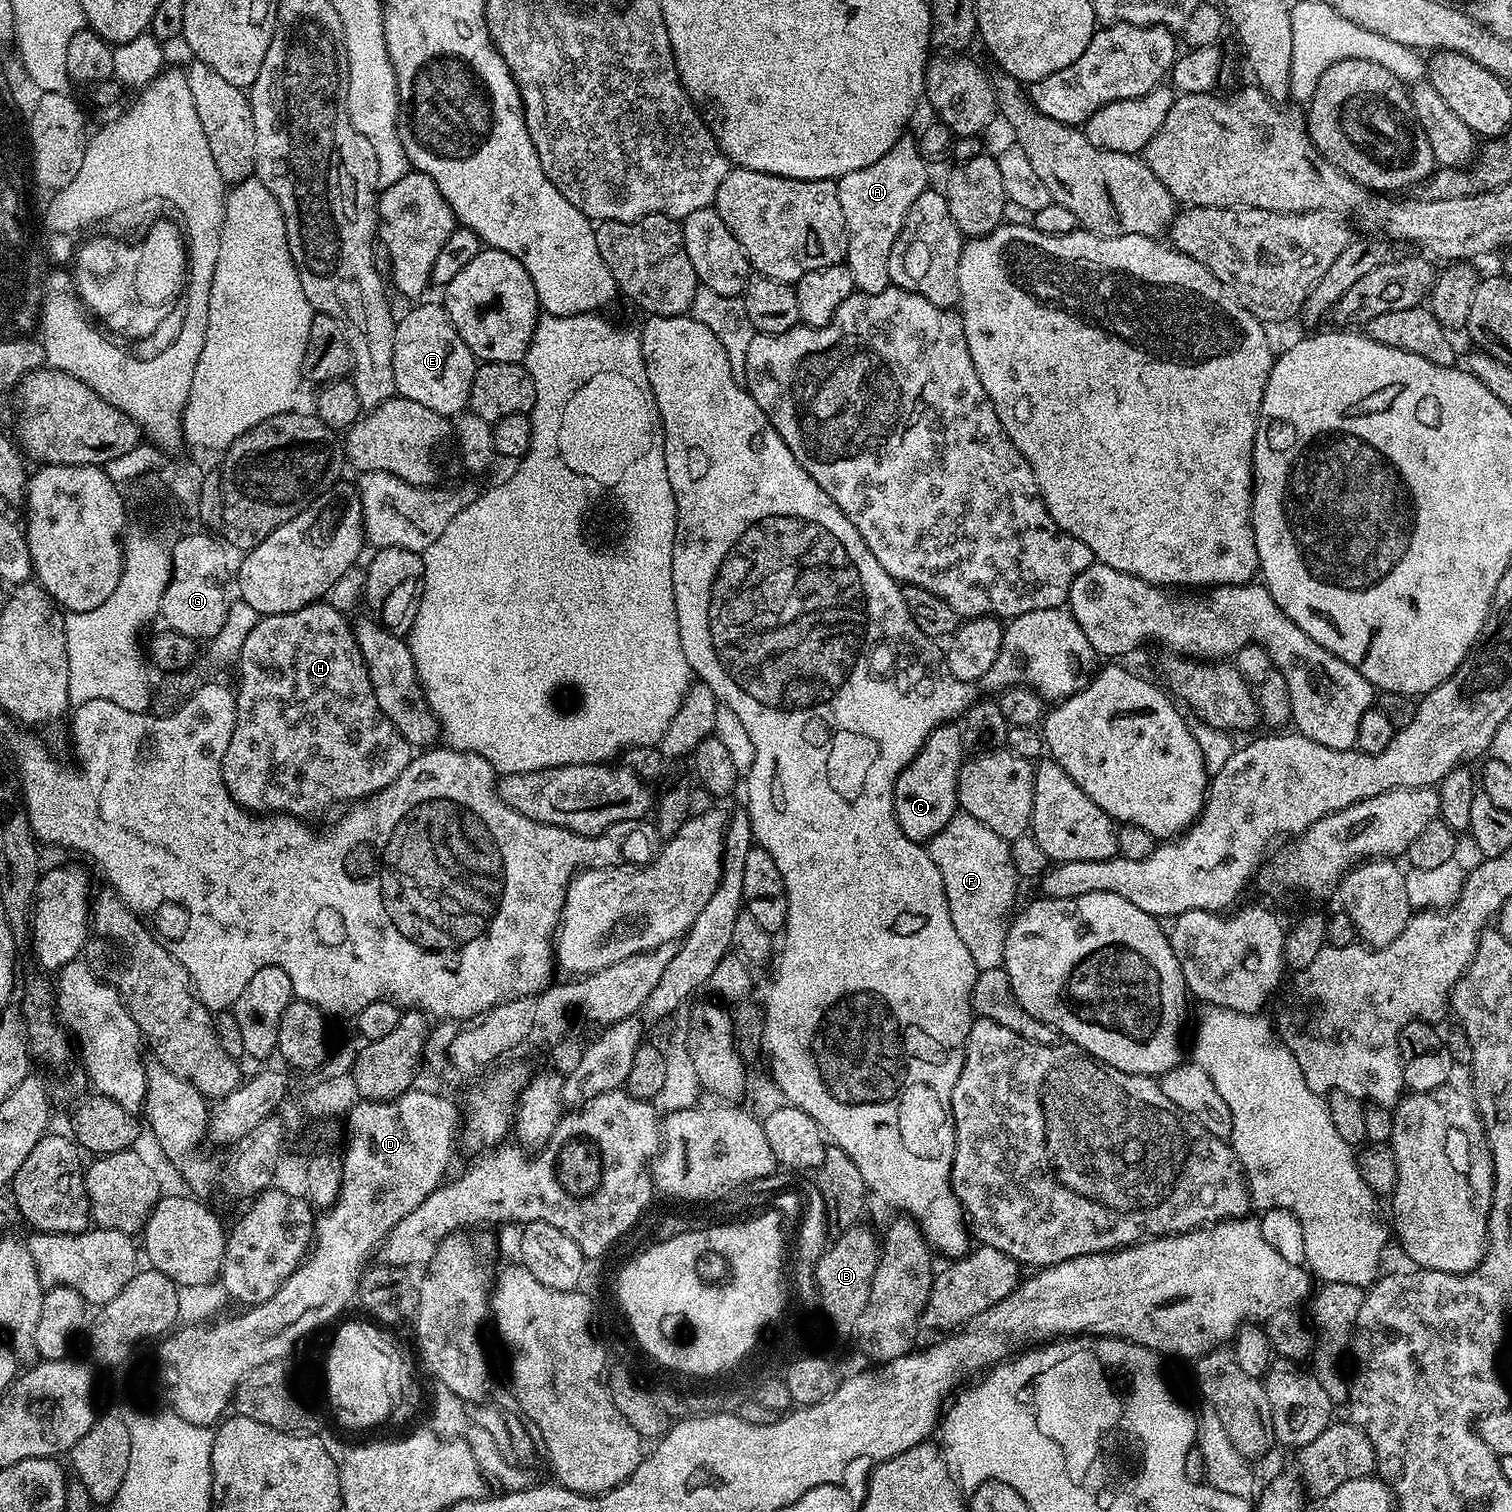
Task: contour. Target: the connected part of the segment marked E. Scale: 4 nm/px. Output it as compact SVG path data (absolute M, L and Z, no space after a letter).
M439 303L420 304L399 317L394 334L394 382L399 395L438 414L455 418L468 408L470 386L478 367L476 356L462 342Z

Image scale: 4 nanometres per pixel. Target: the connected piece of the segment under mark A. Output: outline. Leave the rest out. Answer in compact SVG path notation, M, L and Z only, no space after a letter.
M901 136L893 148L874 162L874 166L854 170L836 180L838 202L842 202L842 218L846 218L848 231L846 263L857 292L878 294L889 288L890 250L894 250L902 222L906 222L906 214L910 206L914 206L914 198L929 187L929 165L920 157L917 141L913 137L911 140L910 136Z

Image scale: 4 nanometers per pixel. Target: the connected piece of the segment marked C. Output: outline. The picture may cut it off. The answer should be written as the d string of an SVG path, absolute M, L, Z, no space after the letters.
M952 722L939 724L930 738L926 738L922 750L918 750L918 754L904 767L902 774L898 774L898 782L894 786L894 814L906 838L916 844L927 845L956 815L958 778L965 759L959 727Z

